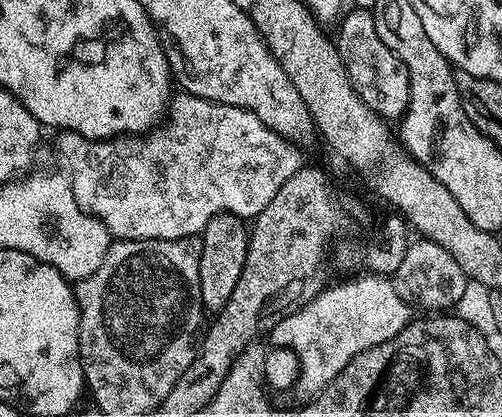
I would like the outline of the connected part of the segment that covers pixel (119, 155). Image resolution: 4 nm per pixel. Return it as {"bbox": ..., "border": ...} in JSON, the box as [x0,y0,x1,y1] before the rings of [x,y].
{"bbox":[56,92,303,240],"border":[[[177,92],[172,95],[171,109],[168,111],[167,121],[164,125],[154,129],[152,133],[142,137],[140,140],[134,140],[129,136],[122,136],[112,140],[93,142],[91,139],[79,136],[70,130],[58,133],[56,138],[57,154],[61,157],[62,162],[60,162],[60,165],[71,180],[75,200],[88,214],[93,214],[98,218],[108,228],[110,235],[117,240],[127,238],[131,240],[143,240],[144,238],[158,238],[159,240],[192,238],[202,234],[211,219],[220,214],[231,213],[236,218],[252,220],[256,218],[259,212],[263,212],[263,208],[267,208],[267,204],[271,204],[275,192],[279,192],[279,188],[283,188],[283,184],[287,184],[287,180],[291,180],[291,176],[295,176],[295,172],[303,162],[303,159],[297,155],[296,148],[293,147],[296,145],[290,139],[285,138],[281,134],[277,134],[271,128],[267,128],[267,124],[263,124],[263,120],[259,120],[259,116],[255,116],[250,110],[235,108],[227,104],[219,104],[211,100],[203,100],[199,96],[184,92]]]}

